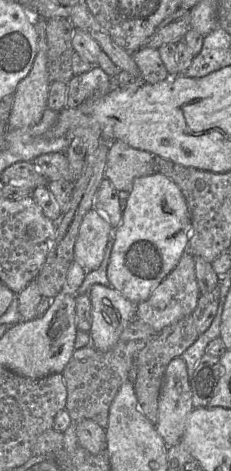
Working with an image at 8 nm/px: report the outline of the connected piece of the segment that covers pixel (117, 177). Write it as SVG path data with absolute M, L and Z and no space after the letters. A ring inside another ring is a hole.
M113 141L109 144L105 178L118 192L131 192L136 178L156 173L153 158L154 155L147 151L135 149L122 141Z

